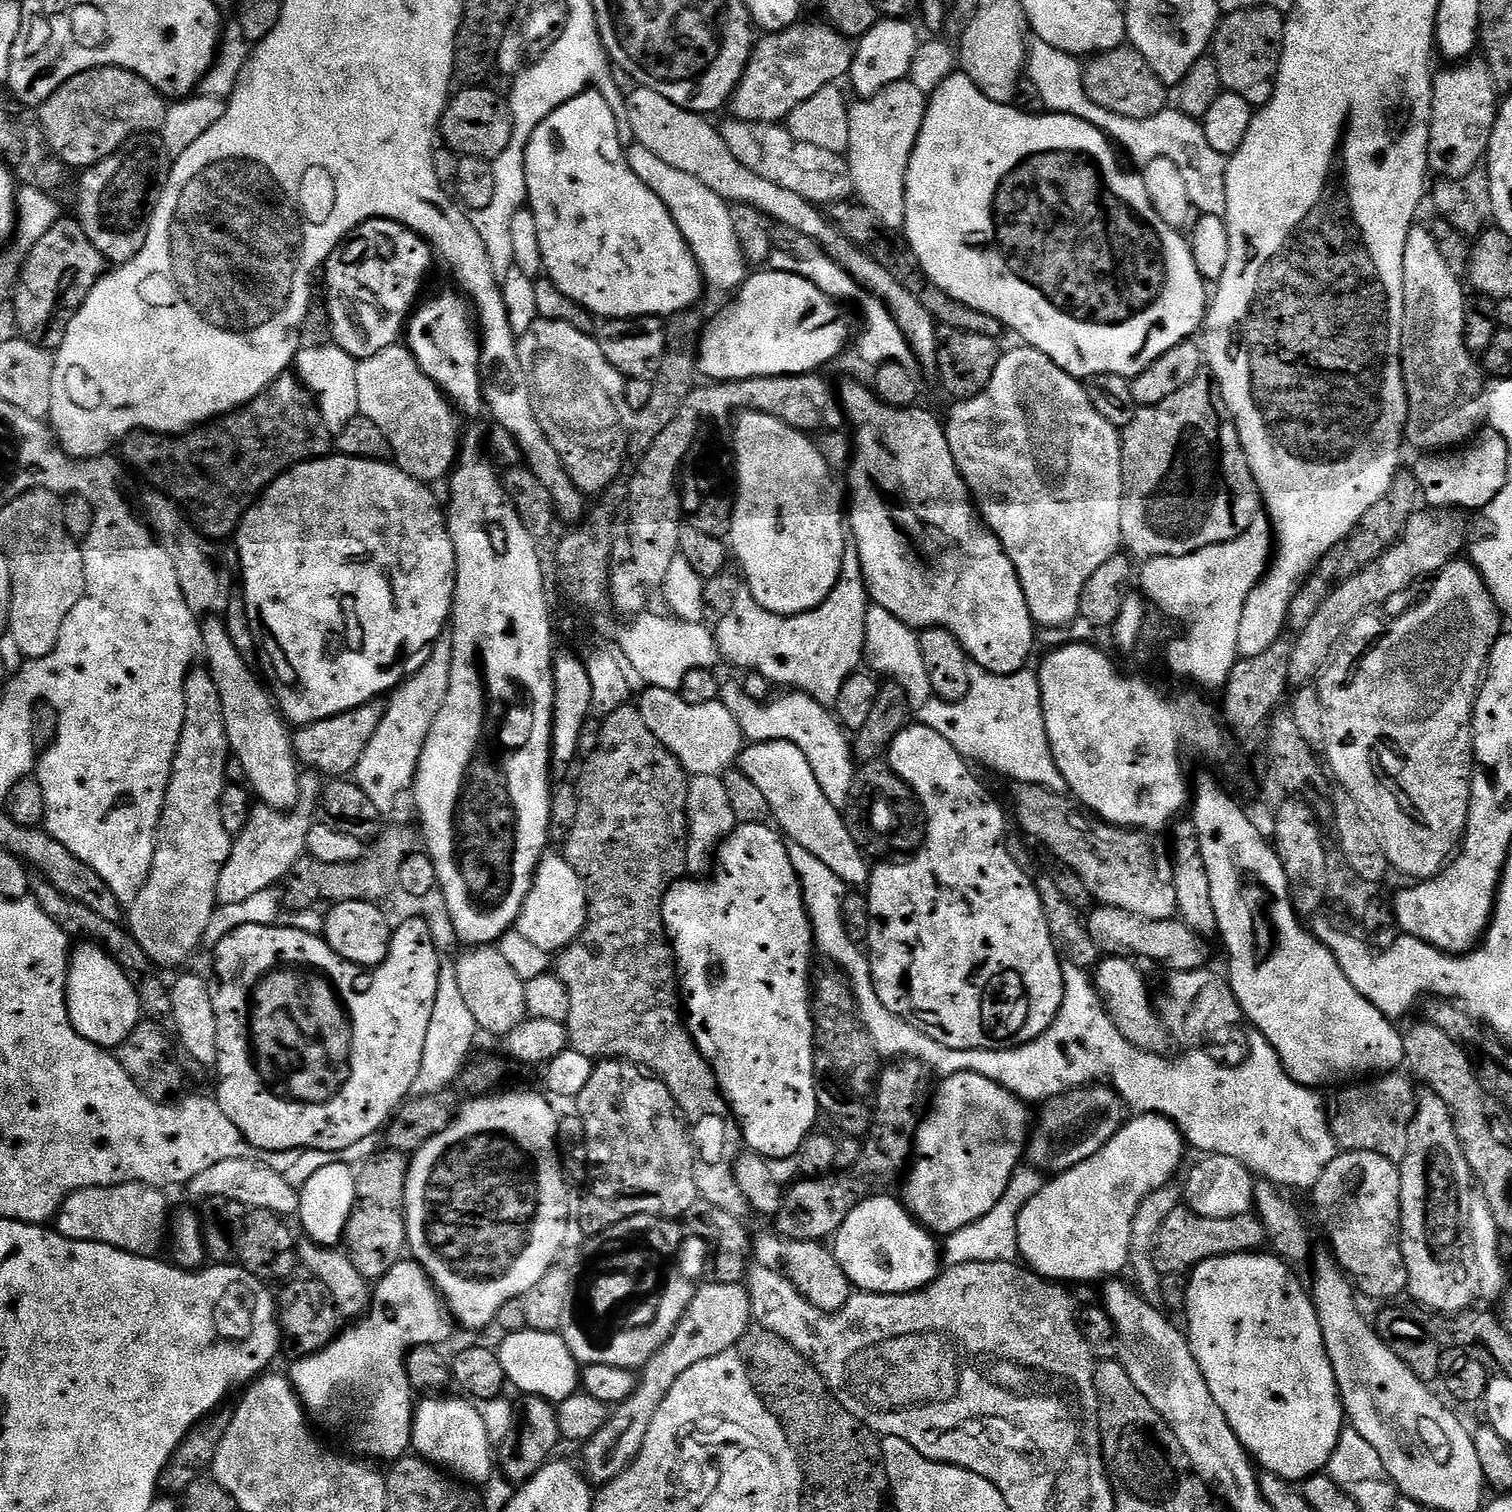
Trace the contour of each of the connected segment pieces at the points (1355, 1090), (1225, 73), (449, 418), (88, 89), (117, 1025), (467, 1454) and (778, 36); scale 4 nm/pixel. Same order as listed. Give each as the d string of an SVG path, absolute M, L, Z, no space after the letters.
M1380 1074L1367 1082L1356 1082L1353 1088L1341 1087L1332 1104L1327 1105L1328 1125L1332 1131L1332 1136L1336 1139L1337 1145L1346 1152L1373 1152L1382 1154L1382 1158L1387 1160L1401 1161L1406 1154L1408 1145L1408 1131L1410 1122L1416 1113L1416 1101L1418 1099L1417 1089L1412 1089L1413 1081L1407 1075L1401 1074Z
M1243 8L1221 19L1212 38L1210 55L1218 66L1223 91L1238 94L1238 98L1246 98L1253 106L1262 106L1271 98L1276 75L1280 73L1285 19L1285 13L1273 8Z
M399 343L356 365L359 415L370 418L392 447L396 467L416 480L433 482L451 473L461 443L457 413L440 387L426 378L407 347Z
M91 68L80 72L74 78L67 80L46 102L38 109L40 125L46 134L46 142L52 147L52 152L69 169L80 168L87 170L102 162L107 156L121 151L124 144L131 136L139 132L159 133L166 122L169 101L160 95L160 92L146 82L138 74L134 74L125 68Z
M99 943L77 944L68 958L68 1017L82 1038L115 1050L142 1019L138 994L127 972Z
M432 1394L415 1405L411 1451L430 1464L443 1466L453 1477L469 1485L483 1486L494 1469L494 1456L488 1453L490 1445L482 1414L471 1399L455 1400L448 1395Z
M797 22L792 25L792 27L782 30L781 32L769 32L767 34L761 35L761 40L757 39L753 43L749 54L748 63L744 65L744 73L740 79L739 84L732 92L732 98L730 101L730 109L732 108L731 115L737 120L742 122L758 122L759 124L779 124L781 122L787 121L787 118L791 112L795 110L798 106L802 106L802 102L806 102L810 98L814 98L814 94L818 94L818 90L823 88L833 87L837 82L849 75L852 70L852 58L854 55L854 44L849 37L841 36L840 31L832 27L831 24L827 22L821 22L821 24L804 24L805 22Z

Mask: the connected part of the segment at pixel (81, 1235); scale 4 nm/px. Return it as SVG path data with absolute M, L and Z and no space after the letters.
M126 1182L114 1186L90 1186L77 1192L72 1192L60 1204L60 1211L54 1217L55 1231L71 1240L85 1240L86 1242L98 1242L106 1246L114 1246L123 1252L129 1252L135 1256L155 1257L160 1247L165 1247L166 1233L170 1228L170 1211L168 1212L168 1200L163 1191L149 1184L138 1182Z

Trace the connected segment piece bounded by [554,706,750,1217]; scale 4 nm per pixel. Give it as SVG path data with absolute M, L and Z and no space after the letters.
M625 706L619 708L618 710L614 710L609 716L603 717L601 723L601 734L600 734L600 744L597 749L594 750L593 753L588 755L586 759L583 761L584 769L580 772L580 780L578 779L578 783L576 784L576 796L580 799L578 802L578 814L576 815L576 821L572 823L572 827L567 829L566 836L568 836L568 841L564 844L564 849L562 849L562 855L564 859L570 862L570 866L574 866L574 870L580 876L581 882L584 884L584 890L588 893L588 920L584 924L584 929L581 930L580 936L578 939L573 940L571 944L566 948L561 948L558 955L554 960L554 971L556 973L556 977L564 983L566 986L566 994L570 994L570 1012L568 1014L568 1019L566 1021L566 1027L568 1029L568 1042L571 1048L571 1051L577 1052L578 1054L586 1054L593 1062L599 1060L619 1060L621 1058L630 1061L632 1064L639 1064L643 1066L649 1073L655 1074L659 1079L663 1080L664 1085L672 1091L672 1095L676 1097L676 1102L679 1108L679 1111L683 1113L685 1117L689 1121L696 1120L696 1125L691 1125L690 1128L690 1139L694 1145L694 1151L696 1153L696 1191L699 1193L703 1199L709 1200L711 1204L714 1206L718 1206L722 1210L726 1210L730 1214L734 1214L735 1216L743 1217L745 1215L744 1211L749 1211L750 1205L746 1197L742 1194L742 1190L738 1186L738 1182L736 1181L736 1174L734 1171L734 1165L736 1163L737 1156L741 1155L742 1152L742 1137L740 1134L739 1127L730 1115L730 1109L728 1107L728 1103L724 1101L723 1096L720 1094L719 1087L716 1083L716 1075L712 1072L712 1068L708 1064L708 1059L701 1054L700 1051L696 1049L696 1044L692 1040L692 1034L688 1030L688 1026L685 1020L685 1017L682 1015L682 1000L678 995L678 969L676 967L676 958L672 954L672 946L668 939L667 932L664 931L664 915L662 914L662 906L664 905L664 896L668 893L668 889L672 887L673 884L676 883L677 880L681 879L685 875L686 869L688 867L688 815L686 814L686 810L684 807L686 806L686 794L688 793L688 781L690 779L689 773L684 771L684 767L678 762L678 758L674 758L674 754L670 754L670 750L666 750L666 746L662 746L662 742L658 742L658 738L654 738L654 734L650 734L650 726L646 726L646 722L642 722L642 714L640 713L639 707L636 706Z

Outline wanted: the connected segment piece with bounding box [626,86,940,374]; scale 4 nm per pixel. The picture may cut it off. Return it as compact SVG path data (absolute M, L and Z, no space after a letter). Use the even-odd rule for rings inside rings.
M636 86L633 89L632 93L627 93L626 103L635 143L646 146L650 154L658 154L658 158L674 166L674 170L683 170L693 178L698 178L702 186L710 186L710 190L727 200L729 205L754 206L769 221L785 224L806 234L806 238L814 238L824 256L840 264L865 292L877 296L889 308L898 329L902 330L906 342L916 355L917 365L924 367L930 374L936 372L936 355L940 345L936 319L928 313L926 306L922 306L922 302L918 302L918 298L914 298L914 294L910 294L910 290L906 290L906 286L902 286L902 282L898 282L898 278L894 278L894 274L890 274L890 270L886 270L886 266L882 266L869 252L863 252L857 244L849 242L831 219L825 213L824 216L820 213L823 211L817 205L799 194L793 194L791 190L785 190L783 186L766 182L766 178L758 178L754 170L746 170L746 166L742 166L742 162L730 154L730 146L726 146L719 127L708 121L711 119L699 112L686 110L649 88Z

